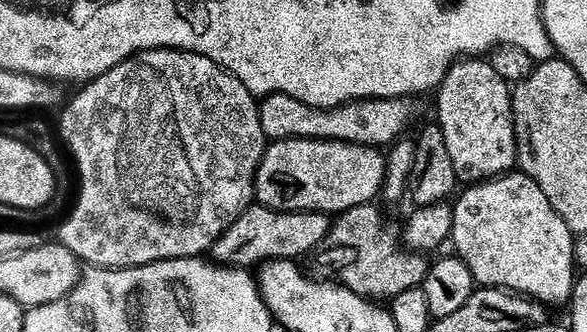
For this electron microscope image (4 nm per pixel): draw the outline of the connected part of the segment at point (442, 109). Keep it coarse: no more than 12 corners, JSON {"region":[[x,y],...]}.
{"region":[[460,60],[437,124],[460,183],[516,169],[512,87]]}

